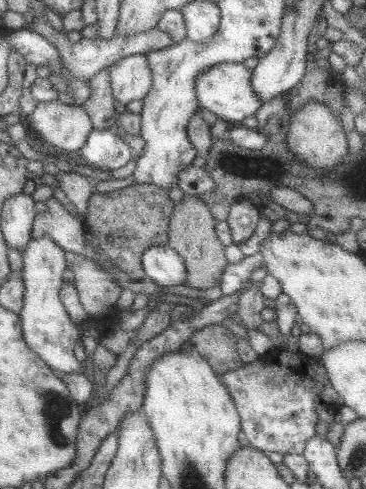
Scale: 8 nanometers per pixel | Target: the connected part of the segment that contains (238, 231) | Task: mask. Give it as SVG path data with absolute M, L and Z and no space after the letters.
M239 196L230 204L225 222L229 227L234 244L237 245L252 235L258 218L259 211L245 196Z

